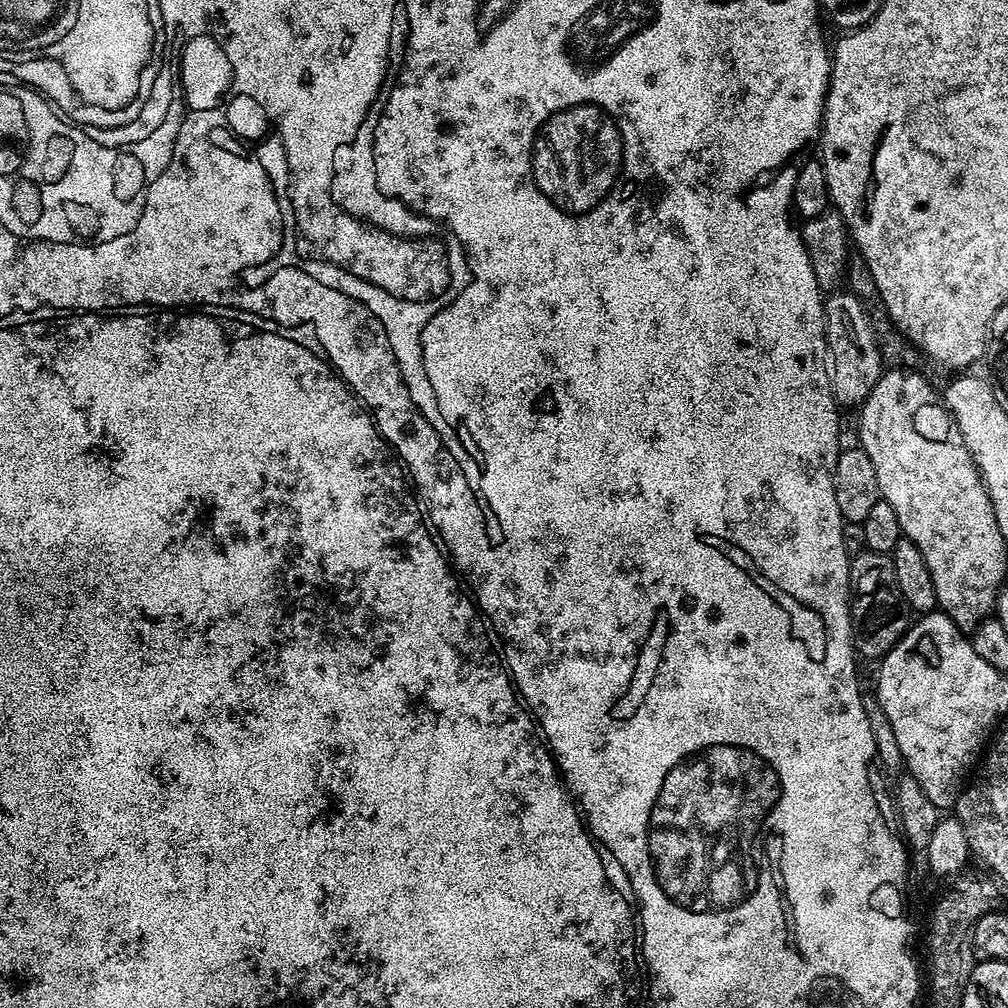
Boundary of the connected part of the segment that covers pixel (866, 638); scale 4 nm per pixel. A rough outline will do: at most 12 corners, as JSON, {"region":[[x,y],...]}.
{"region":[[887,552],[850,560],[852,642],[879,661],[914,620]]}

